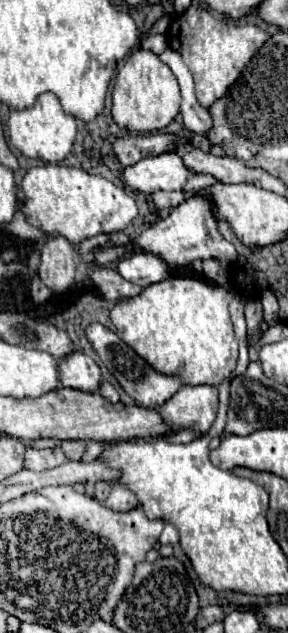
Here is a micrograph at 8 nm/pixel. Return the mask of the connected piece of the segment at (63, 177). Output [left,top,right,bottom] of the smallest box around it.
[20,164,138,244]

